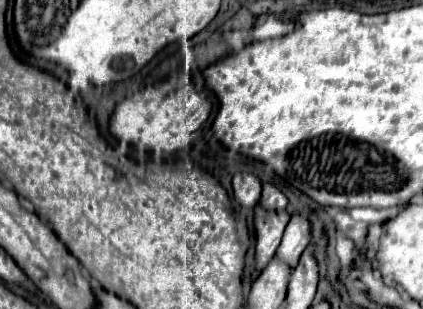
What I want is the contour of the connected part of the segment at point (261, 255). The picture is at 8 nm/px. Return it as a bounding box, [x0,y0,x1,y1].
[256,203,288,273]

